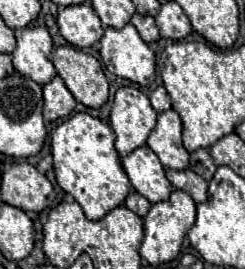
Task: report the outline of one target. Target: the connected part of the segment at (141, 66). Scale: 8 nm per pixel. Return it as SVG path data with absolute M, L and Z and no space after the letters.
M132 24L124 28L108 28L100 40L100 56L106 68L126 80L147 87L156 78L154 52L140 38Z

